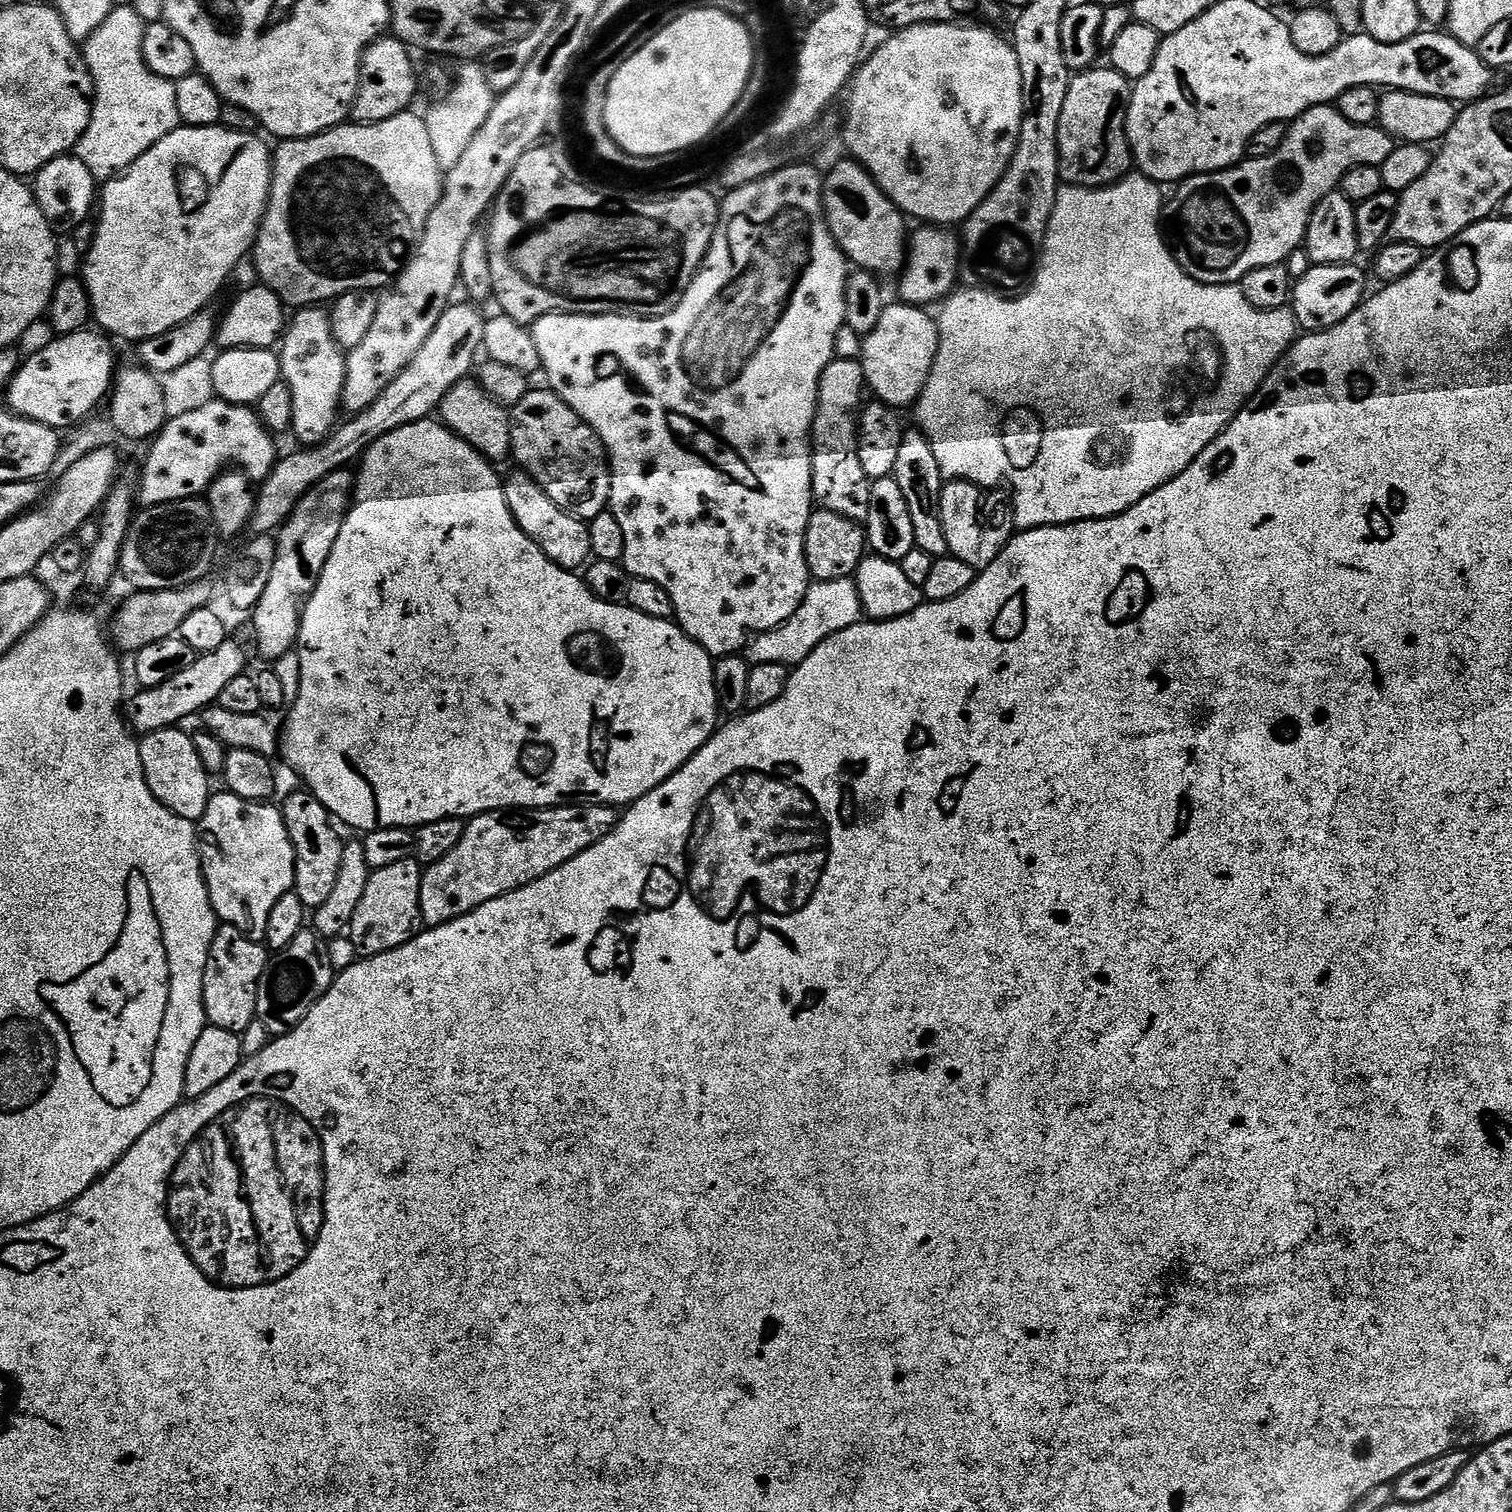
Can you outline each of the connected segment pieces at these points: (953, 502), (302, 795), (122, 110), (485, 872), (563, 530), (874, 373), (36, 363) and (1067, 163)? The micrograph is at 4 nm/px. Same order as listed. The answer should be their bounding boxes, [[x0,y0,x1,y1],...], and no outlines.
[[940,480,1014,570],[282,790,345,910],[74,7,181,182],[420,804,617,928],[503,470,593,570],[859,302,940,410],[7,331,118,430],[1058,66,1134,188]]

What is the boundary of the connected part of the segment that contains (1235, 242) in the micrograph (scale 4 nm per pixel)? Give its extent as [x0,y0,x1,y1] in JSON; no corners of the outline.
[1166,104,1397,284]

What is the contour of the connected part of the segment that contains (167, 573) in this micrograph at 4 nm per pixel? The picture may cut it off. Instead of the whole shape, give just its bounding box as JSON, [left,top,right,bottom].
[120,499,218,592]

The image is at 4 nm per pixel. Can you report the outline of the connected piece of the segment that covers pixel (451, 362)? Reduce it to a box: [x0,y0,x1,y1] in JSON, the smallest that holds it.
[250,303,485,533]

